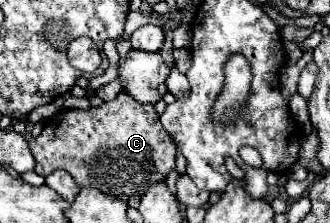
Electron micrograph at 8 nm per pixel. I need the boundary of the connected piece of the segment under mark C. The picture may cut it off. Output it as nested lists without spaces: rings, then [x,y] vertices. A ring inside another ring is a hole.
[[[119,93],[115,99],[103,103],[101,107],[91,107],[87,111],[59,111],[51,121],[45,123],[39,137],[29,141],[29,147],[33,151],[33,157],[37,161],[35,173],[41,177],[47,177],[55,169],[65,169],[71,173],[75,183],[79,187],[97,187],[103,189],[103,193],[111,193],[113,197],[119,197],[129,207],[137,207],[141,197],[145,195],[149,181],[165,181],[165,175],[169,175],[176,167],[177,147],[169,133],[163,129],[159,121],[159,113],[149,103],[139,103],[131,99],[127,93]]]

